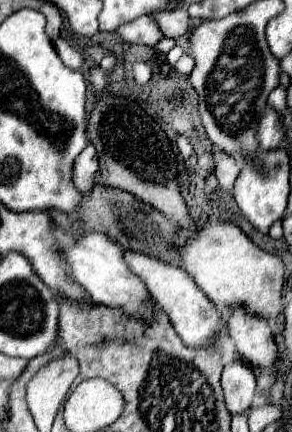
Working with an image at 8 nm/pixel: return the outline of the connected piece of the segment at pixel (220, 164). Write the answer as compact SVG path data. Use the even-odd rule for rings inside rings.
M215 148L213 160L215 160L215 176L217 176L219 184L221 184L221 188L231 192L233 190L233 182L235 182L239 170L241 170L237 158L227 154L227 152L223 152L223 150L219 150L219 148Z

